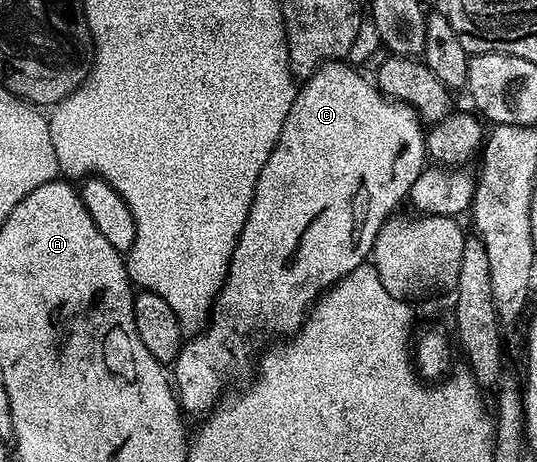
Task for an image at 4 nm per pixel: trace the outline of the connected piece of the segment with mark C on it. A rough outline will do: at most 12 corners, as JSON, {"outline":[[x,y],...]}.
{"outline":[[342,60],[298,86],[184,414],[298,333],[372,256],[428,160],[425,125]]}

